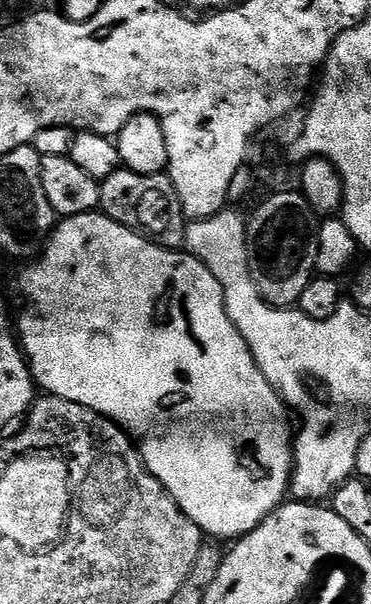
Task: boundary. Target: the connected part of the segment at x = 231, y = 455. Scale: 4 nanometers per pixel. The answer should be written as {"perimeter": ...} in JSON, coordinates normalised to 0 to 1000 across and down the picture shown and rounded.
{"perimeter":[[[264,348],[175,359],[148,376],[135,396],[121,399],[100,429],[81,435],[92,434],[62,447],[49,464],[59,512],[43,517],[43,555],[59,571],[59,588],[81,604],[81,618],[92,621],[94,637],[116,651],[243,675],[332,709],[377,737],[383,760],[410,786],[447,806],[491,849],[558,889],[588,897],[628,897],[701,871],[712,858],[763,834],[784,813],[798,715],[790,707],[782,710],[787,689],[771,669],[744,652],[722,626],[712,626],[690,593],[679,593],[668,566],[658,566],[647,546],[636,546],[615,523],[604,480],[593,480],[593,467],[582,467],[571,447],[509,417],[412,404]]]}

